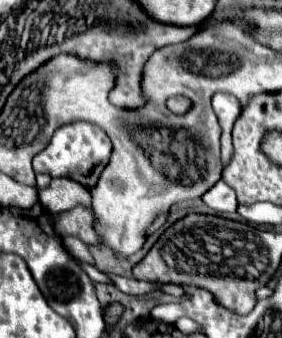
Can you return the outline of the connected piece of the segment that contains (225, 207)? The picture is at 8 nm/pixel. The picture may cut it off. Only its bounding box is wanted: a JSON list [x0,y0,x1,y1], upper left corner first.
[203,179,237,213]

